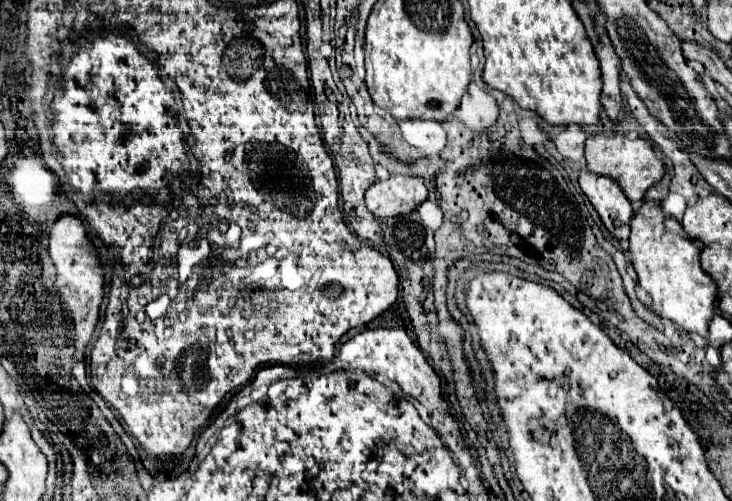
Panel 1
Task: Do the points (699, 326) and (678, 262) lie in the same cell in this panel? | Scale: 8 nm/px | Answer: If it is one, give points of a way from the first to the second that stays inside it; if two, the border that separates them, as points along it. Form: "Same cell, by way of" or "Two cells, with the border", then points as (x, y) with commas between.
Same cell, by way of (683, 294)

